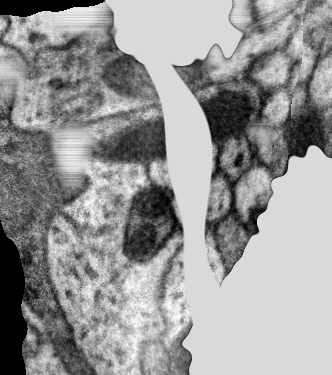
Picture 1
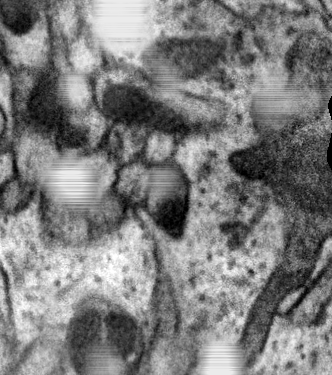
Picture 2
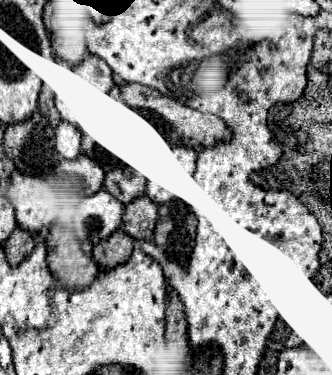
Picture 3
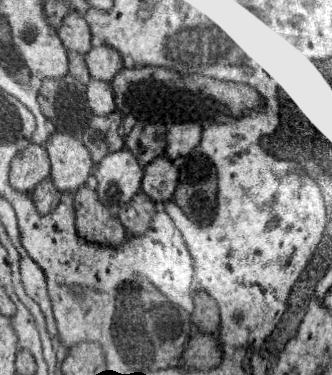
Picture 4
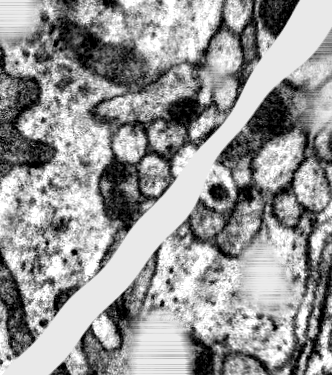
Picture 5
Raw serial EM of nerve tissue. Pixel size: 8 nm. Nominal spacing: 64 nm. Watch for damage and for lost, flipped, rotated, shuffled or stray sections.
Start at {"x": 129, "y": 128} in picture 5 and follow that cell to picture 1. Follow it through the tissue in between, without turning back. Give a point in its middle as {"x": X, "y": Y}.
{"x": 162, "y": 173}

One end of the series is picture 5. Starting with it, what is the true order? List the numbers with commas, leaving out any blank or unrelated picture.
5, 3, 2, 4, 1

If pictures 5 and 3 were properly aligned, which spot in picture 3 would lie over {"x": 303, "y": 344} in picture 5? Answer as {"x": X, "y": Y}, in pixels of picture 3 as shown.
{"x": 10, "y": 374}

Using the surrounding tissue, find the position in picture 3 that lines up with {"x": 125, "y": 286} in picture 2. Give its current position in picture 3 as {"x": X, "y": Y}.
{"x": 133, "y": 334}

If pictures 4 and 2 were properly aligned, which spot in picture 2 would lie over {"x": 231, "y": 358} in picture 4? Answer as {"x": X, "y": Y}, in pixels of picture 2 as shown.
{"x": 184, "y": 373}

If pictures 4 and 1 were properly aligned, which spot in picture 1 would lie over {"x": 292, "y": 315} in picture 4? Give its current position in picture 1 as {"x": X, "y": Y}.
{"x": 66, "y": 349}

